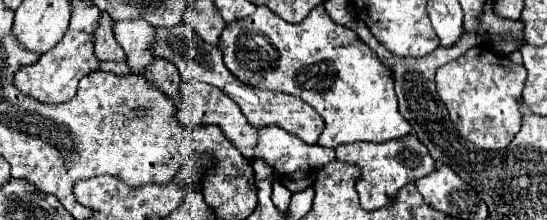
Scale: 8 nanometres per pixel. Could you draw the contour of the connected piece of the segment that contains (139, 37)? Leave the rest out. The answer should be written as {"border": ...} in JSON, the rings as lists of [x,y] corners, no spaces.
{"border":[[[143,19],[115,21],[115,37],[127,55],[127,65],[133,73],[145,77],[147,67],[157,59],[153,55],[155,47],[155,27]]]}

